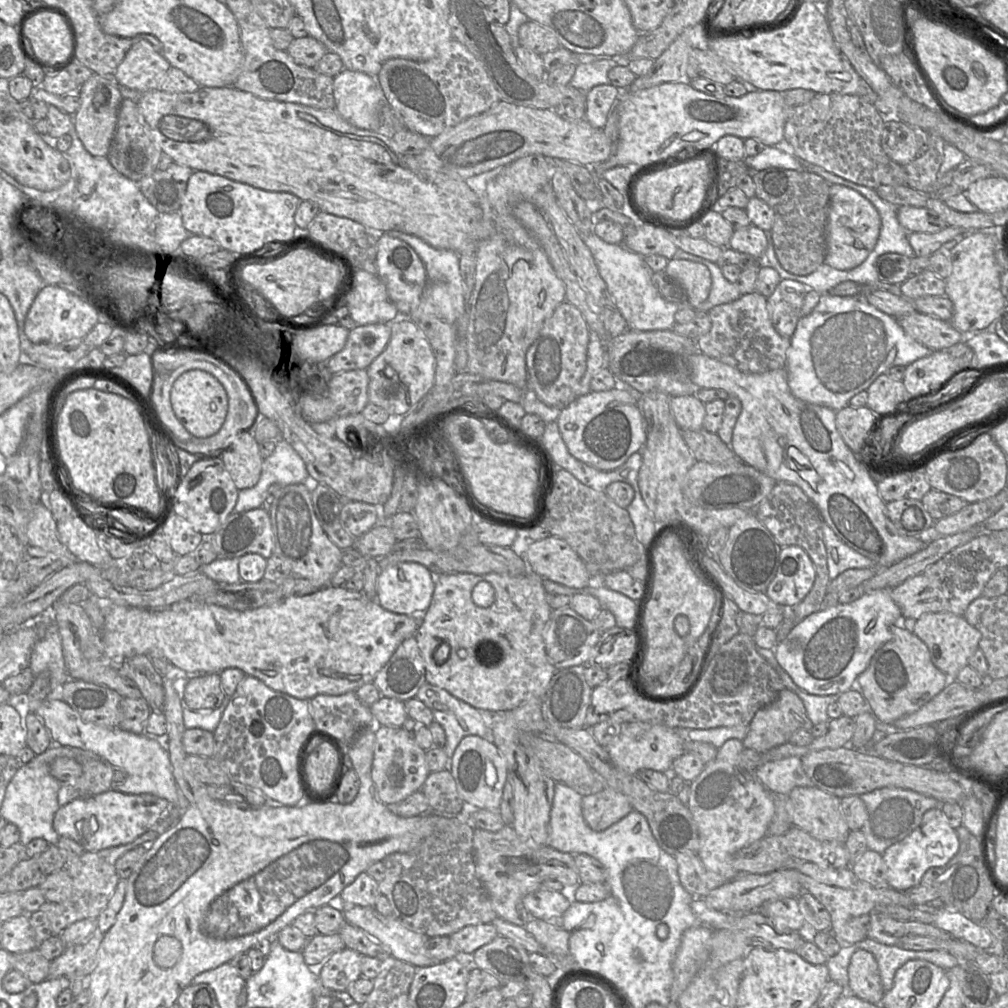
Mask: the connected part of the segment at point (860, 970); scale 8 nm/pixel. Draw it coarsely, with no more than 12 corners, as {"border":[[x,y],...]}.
{"border":[[857,950],[848,991],[880,1004],[885,994],[872,953]]}

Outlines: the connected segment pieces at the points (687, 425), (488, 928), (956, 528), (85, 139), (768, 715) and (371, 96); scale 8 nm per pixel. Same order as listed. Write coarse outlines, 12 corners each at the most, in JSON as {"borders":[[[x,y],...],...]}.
{"borders":[[[694,395],[670,397],[681,430],[701,430],[705,404]],[[492,923],[469,925],[450,935],[463,956],[498,936]],[[986,501],[969,503],[934,522],[936,536],[981,526],[992,515]],[[112,77],[80,86],[74,126],[85,149],[107,156],[123,100]],[[784,688],[755,713],[742,743],[764,753],[813,726]],[[333,78],[336,111],[377,132],[388,102],[376,78]]]}

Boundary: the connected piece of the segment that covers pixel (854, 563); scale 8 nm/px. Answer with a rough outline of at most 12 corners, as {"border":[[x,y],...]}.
{"border":[[824,521],[830,580],[848,569],[876,566],[844,544]]}

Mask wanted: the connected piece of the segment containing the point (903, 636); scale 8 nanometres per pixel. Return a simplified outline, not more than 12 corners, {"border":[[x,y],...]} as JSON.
{"border":[[896,625],[857,678],[887,725],[940,693],[947,675]]}

